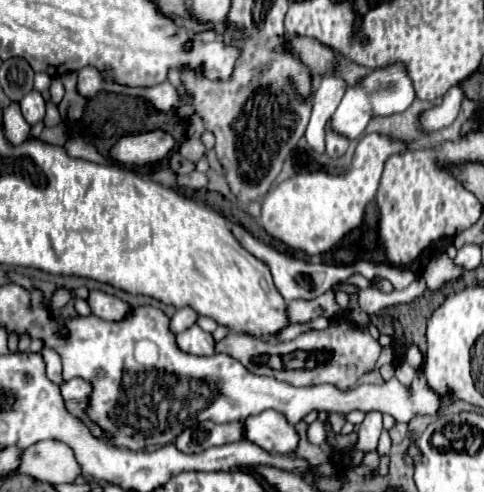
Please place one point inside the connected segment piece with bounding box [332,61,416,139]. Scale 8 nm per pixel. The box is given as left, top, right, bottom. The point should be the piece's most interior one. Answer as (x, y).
(386, 90)

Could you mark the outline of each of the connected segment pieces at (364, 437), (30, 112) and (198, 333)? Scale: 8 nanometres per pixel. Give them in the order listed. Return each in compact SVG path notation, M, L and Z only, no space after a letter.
M376 411L366 413L366 419L362 421L360 431L358 431L358 449L362 449L362 451L374 449L378 445L380 433L382 433L382 419L380 419L380 415Z
M30 91L22 101L20 101L20 109L22 109L22 115L24 119L34 125L38 121L44 119L44 99L38 91Z
M192 325L188 331L176 335L176 343L184 353L190 355L214 355L214 339L210 333Z

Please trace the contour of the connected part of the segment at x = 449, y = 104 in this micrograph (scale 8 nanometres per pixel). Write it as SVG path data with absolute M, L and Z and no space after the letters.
M452 87L444 95L442 105L436 105L432 109L426 109L420 115L420 131L424 135L430 135L430 133L434 133L438 129L450 127L454 123L454 119L458 117L458 113L460 113L462 101L464 101L464 91L460 87Z

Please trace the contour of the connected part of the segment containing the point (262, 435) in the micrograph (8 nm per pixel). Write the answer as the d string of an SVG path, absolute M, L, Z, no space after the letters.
M278 411L250 415L244 421L244 439L256 443L268 453L292 453L298 445L294 427Z

